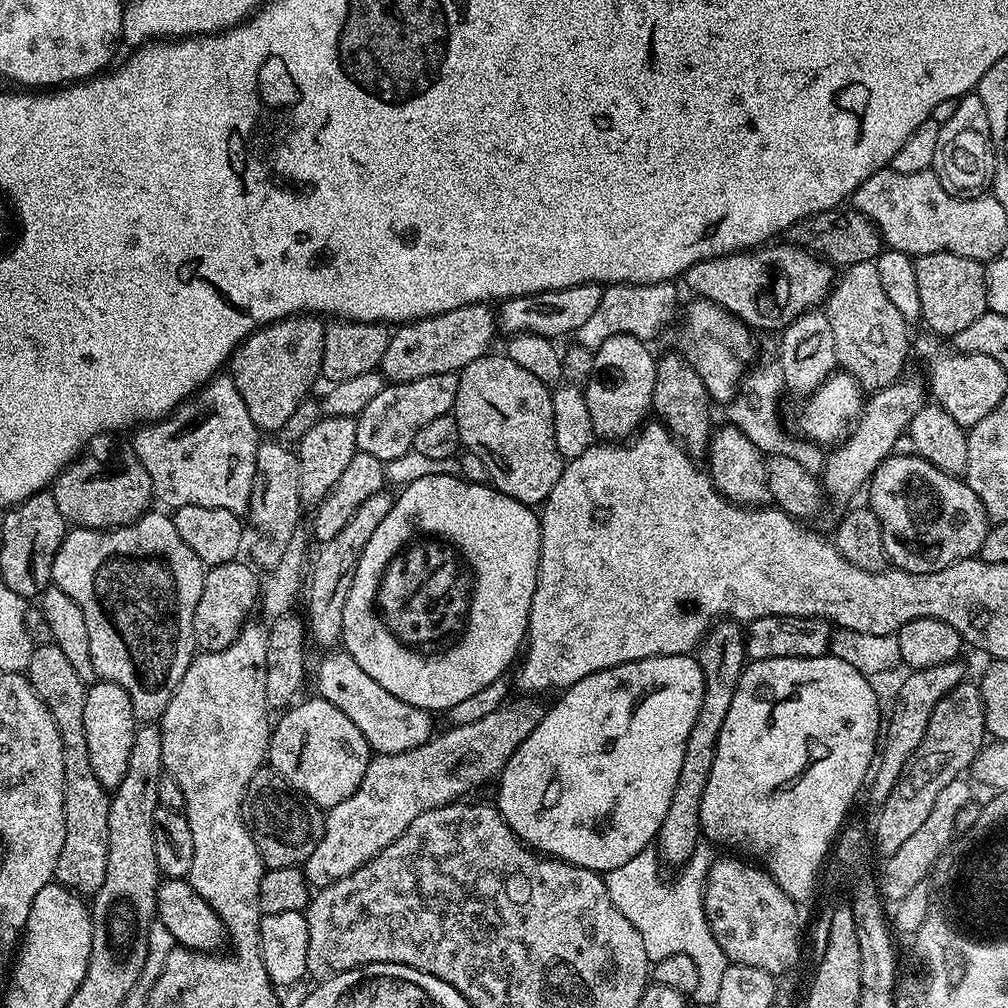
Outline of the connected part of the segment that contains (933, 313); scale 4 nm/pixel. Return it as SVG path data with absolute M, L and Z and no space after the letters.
M935 252L917 256L914 260L914 274L918 277L918 295L922 301L922 320L928 323L927 331L937 337L954 338L966 326L988 311L986 302L985 265L953 252Z

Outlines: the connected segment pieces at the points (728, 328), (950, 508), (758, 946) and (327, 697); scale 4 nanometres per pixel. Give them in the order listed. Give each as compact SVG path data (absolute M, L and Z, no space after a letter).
M701 298L693 301L688 308L688 317L684 320L684 341L678 345L679 351L694 366L713 401L731 401L737 395L746 372L744 359L750 348L749 329L725 308Z
M917 454L887 456L866 485L867 507L880 519L884 549L891 567L930 574L973 559L979 553L990 521L978 494L959 475L944 472Z
M724 854L721 860L711 861L704 886L704 913L708 925L731 963L756 966L766 970L773 978L780 978L800 960L797 901L791 900L771 876L757 870L751 863L735 858L740 859Z
M330 650L324 654L320 665L316 668L316 688L319 699L330 702L362 730L362 738L366 738L369 749L373 753L402 754L406 750L414 750L432 739L432 712L427 708L419 708L410 702L402 702L402 698L394 698L390 690L378 686L350 653L343 650Z

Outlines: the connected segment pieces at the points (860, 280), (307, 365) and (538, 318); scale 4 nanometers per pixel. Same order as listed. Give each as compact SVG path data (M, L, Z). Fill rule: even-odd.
M867 260L857 264L847 265L844 272L835 277L832 291L822 305L824 316L830 322L830 330L834 330L834 350L836 363L843 371L858 381L861 389L875 390L884 388L887 384L895 384L901 379L900 371L910 356L910 340L908 344L909 321L898 314L898 309L891 304L890 297L884 292L882 281L878 275L875 263Z
M316 314L288 316L251 332L232 351L232 381L238 386L238 394L242 394L242 402L246 402L246 411L261 433L279 433L280 428L286 426L286 418L298 410L303 400L309 399L311 392L308 391L321 379L325 327L325 321Z
M599 284L570 286L562 290L550 290L534 296L516 296L513 300L503 301L498 308L498 328L509 337L520 333L540 335L549 338L576 334L580 326L594 314L598 302L602 301L604 288Z

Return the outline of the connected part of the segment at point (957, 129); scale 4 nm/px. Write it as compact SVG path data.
M975 94L961 96L956 101L952 117L946 118L946 122L940 125L931 171L936 173L946 191L976 194L991 185L995 169L996 150L992 147L990 118L986 118L986 106L982 106L982 98Z

